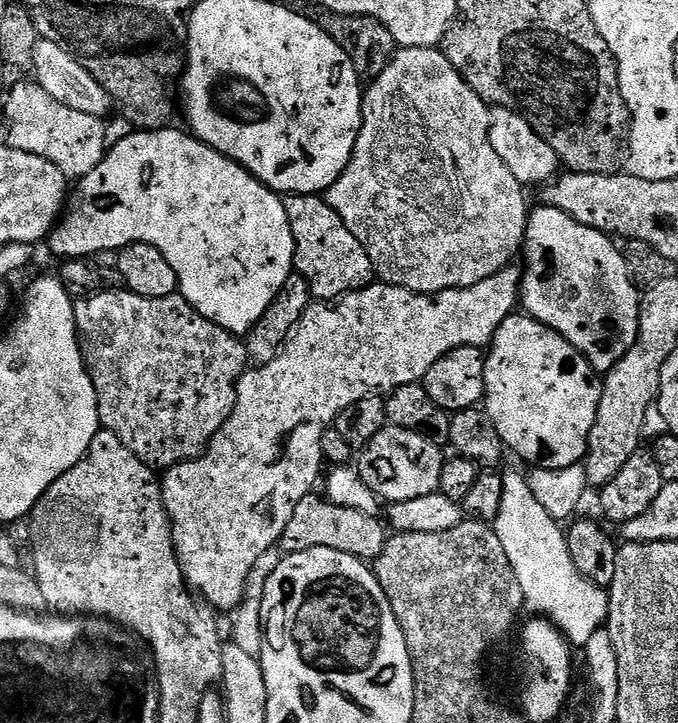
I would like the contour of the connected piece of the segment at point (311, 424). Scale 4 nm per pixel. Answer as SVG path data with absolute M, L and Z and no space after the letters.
M509 266L490 278L482 278L482 282L478 282L469 288L455 288L454 290L431 294L411 292L393 284L373 282L366 288L358 289L357 292L347 292L345 296L341 296L338 300L309 304L306 314L302 314L298 326L292 331L291 338L278 354L278 358L274 358L274 362L269 364L249 367L244 375L240 377L236 384L234 410L228 421L222 426L222 430L218 430L218 434L214 434L214 438L204 449L203 456L182 462L163 473L160 489L164 499L164 509L168 515L168 520L172 523L172 544L176 548L176 557L184 575L184 582L189 589L217 613L223 614L225 612L225 614L228 614L239 608L240 603L246 598L247 592L244 591L248 588L248 579L251 578L256 563L271 548L275 549L279 545L282 530L286 530L286 522L290 522L290 517L298 507L298 502L302 502L302 498L309 496L315 489L312 487L315 486L316 479L320 476L320 464L325 463L322 454L322 434L329 432L335 425L338 414L342 410L346 410L346 406L354 406L354 402L358 402L367 396L379 396L391 392L393 388L398 386L421 383L426 370L430 370L430 366L434 366L434 362L438 362L438 358L450 354L450 350L458 350L459 348L483 349L485 346L491 345L498 326L502 326L502 322L506 322L506 318L517 311L520 304L521 279L521 269L516 266Z

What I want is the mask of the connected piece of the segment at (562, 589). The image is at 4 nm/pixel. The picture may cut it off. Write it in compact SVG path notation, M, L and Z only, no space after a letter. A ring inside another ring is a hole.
M505 471L503 478L502 507L494 527L502 550L506 550L506 558L510 558L510 566L514 566L514 578L522 586L527 611L551 620L573 647L584 648L592 634L605 627L608 593L578 574L568 553L565 529L530 494L527 475L523 471Z

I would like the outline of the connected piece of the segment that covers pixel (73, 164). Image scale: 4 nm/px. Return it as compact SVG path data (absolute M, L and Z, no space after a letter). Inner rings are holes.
M35 82L11 85L4 112L8 115L7 147L24 150L26 154L44 156L66 178L79 178L90 174L108 151L106 146L107 123L94 114L82 114L82 110L70 110L62 106L42 86ZM73 176L73 177L72 177Z

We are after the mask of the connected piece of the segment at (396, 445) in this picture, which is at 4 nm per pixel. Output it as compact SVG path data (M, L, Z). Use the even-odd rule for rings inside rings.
M386 426L359 453L358 471L362 482L381 501L386 500L389 505L408 502L431 492L439 492L442 466L446 459L445 453L440 452L443 452L441 445L422 438L422 434Z

